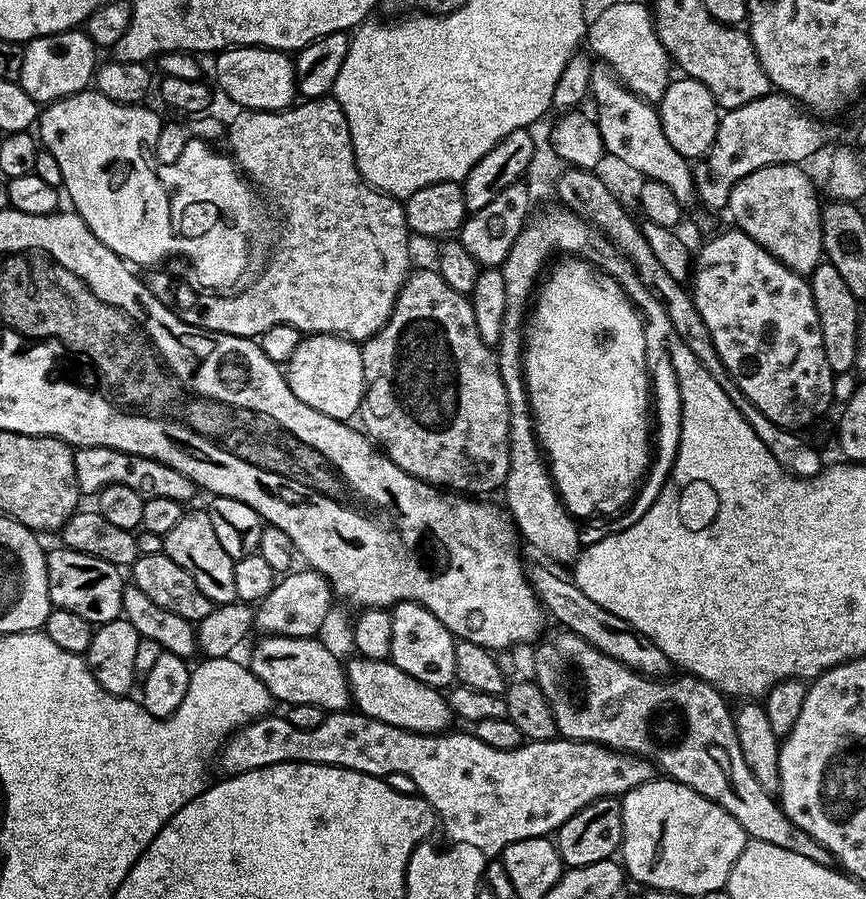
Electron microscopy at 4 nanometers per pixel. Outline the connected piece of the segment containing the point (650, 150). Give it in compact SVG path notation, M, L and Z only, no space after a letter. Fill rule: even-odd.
M596 62L592 65L591 103L596 103L594 119L600 127L605 153L621 160L628 168L641 172L644 180L662 182L674 193L674 198L685 206L696 200L696 187L692 177L693 165L666 138L662 130L660 113L649 101L636 96L614 74L609 64Z

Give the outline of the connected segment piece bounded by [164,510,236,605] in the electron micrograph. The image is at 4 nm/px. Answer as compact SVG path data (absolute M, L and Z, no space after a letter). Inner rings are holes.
M207 510L185 511L178 526L174 526L174 530L164 535L164 553L174 558L174 562L178 562L178 566L182 566L182 570L190 574L190 578L194 578L198 590L202 590L202 594L206 594L206 598L210 598L213 605L231 604L236 600L234 590L236 561L232 560L230 554L226 554L226 550L222 550L222 546L218 543L218 537Z

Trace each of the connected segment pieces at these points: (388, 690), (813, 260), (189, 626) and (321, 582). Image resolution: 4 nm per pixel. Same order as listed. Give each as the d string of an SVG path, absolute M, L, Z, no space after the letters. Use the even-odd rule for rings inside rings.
M356 662L348 664L346 671L350 681L350 700L358 706L359 711L375 720L384 720L390 726L398 726L412 732L438 732L453 723L452 708L448 705L447 695L442 694L439 688L425 688L422 682L410 678L410 674L400 672L398 666L390 662Z
M778 162L739 180L728 199L728 208L736 219L735 227L758 242L790 270L811 274L824 256L821 209L816 188L800 166Z
M130 582L124 585L122 606L123 619L128 619L129 626L137 633L132 632L129 636L124 636L123 630L116 628L120 626L115 623L101 624L95 629L86 653L88 669L94 674L94 678L106 691L115 696L125 695L129 691L127 688L134 682L134 654L137 653L141 637L158 642L163 651L183 658L191 658L190 656L197 655L198 652L197 633L194 631L193 621L178 614L170 614L170 610L162 610L162 606L146 598L146 594L142 594L142 590L138 590Z
M293 570L287 574L281 575L275 586L270 590L270 594L266 594L264 600L259 601L255 605L255 627L261 628L261 633L270 636L310 636L315 637L316 632L328 620L328 611L332 608L332 600L334 601L334 593L332 587L328 584L328 579L322 574L311 570Z

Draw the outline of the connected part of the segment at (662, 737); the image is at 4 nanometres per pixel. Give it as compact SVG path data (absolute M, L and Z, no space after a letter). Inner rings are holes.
M546 632L545 638L544 642L539 641L534 648L534 680L552 708L561 737L604 744L616 751L642 756L659 769L661 767L666 770L665 773L671 779L690 786L716 805L722 806L740 823L742 830L751 839L782 846L782 850L794 850L794 854L802 854L802 858L810 858L810 862L826 865L833 863L830 853L817 840L810 838L810 834L791 824L773 793L762 790L762 786L758 786L758 778L750 774L750 766L746 766L746 758L742 758L742 750L738 746L734 712L732 708L728 709L729 701L723 692L687 674L676 674L680 676L673 675L671 678L643 676L641 672L630 670L625 664L602 654L572 632Z

